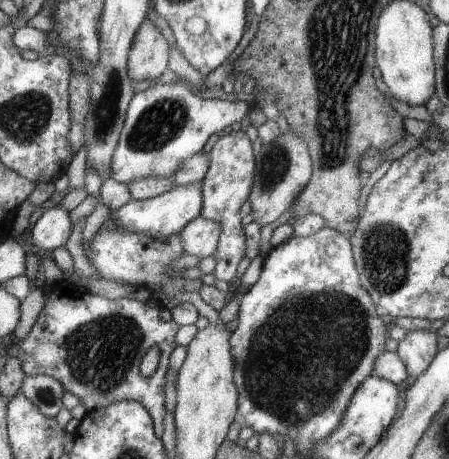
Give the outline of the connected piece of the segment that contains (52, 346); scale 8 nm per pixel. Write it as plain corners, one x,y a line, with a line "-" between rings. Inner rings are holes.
61,280
43,287
43,309
39,310
35,323
29,329
29,333
17,341
21,371
26,376
41,374
53,377
61,383
64,391
73,393
80,399
80,404
86,411
107,407
110,403
121,400
133,400
140,403
151,416
155,435
160,438
163,434
163,375
167,371
167,359
175,345
175,333
178,325
172,319
161,321
159,312
162,309
156,293
151,292
149,301
141,303
129,297
108,299
95,293
81,293
73,295
67,291
67,281
-
149,347
159,349
159,361
154,368
151,377
139,375
141,358

